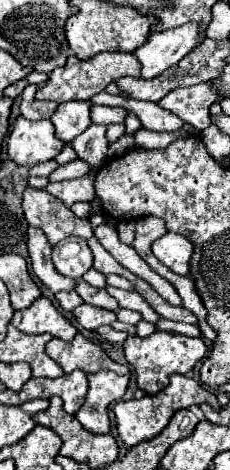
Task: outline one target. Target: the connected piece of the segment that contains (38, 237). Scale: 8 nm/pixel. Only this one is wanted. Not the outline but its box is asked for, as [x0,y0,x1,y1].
[28,228,75,292]

